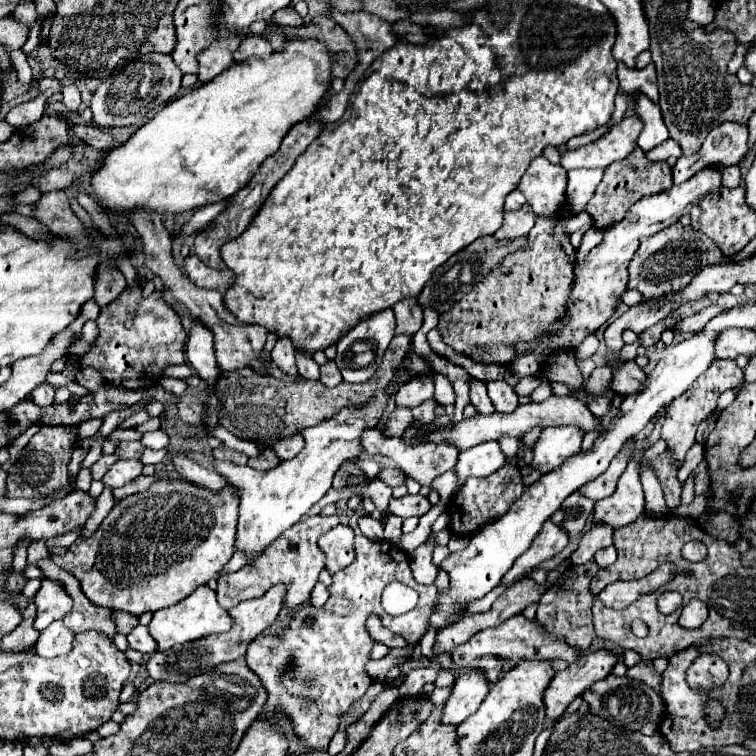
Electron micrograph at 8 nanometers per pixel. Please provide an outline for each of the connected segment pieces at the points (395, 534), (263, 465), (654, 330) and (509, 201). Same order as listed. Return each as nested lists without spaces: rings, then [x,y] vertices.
[[[387,515],[387,519],[383,521],[383,525],[385,525],[385,541],[395,543],[395,545],[399,543],[399,537],[401,537],[401,523],[403,523],[401,517]]]
[[[261,449],[261,455],[259,457],[253,457],[249,461],[249,465],[253,465],[255,469],[261,469],[261,471],[267,471],[267,469],[273,469],[275,465],[279,463],[279,457],[273,453],[273,449]]]
[[[673,317],[673,319],[667,319],[667,321],[659,321],[657,325],[653,325],[653,327],[645,329],[645,331],[639,335],[641,347],[645,347],[645,349],[647,349],[647,347],[655,345],[655,343],[661,339],[661,333],[663,333],[665,329],[675,329],[679,321],[681,321],[681,317]]]
[[[515,189],[515,191],[511,191],[511,193],[507,195],[507,199],[505,199],[505,211],[515,211],[515,209],[519,209],[523,203],[525,203],[523,193],[521,193],[519,189]]]

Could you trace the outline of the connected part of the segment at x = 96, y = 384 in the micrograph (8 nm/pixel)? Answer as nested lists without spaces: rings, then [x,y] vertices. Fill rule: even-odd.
[[[92,367],[82,368],[76,376],[76,382],[87,387],[90,392],[95,392],[104,383],[101,374]]]

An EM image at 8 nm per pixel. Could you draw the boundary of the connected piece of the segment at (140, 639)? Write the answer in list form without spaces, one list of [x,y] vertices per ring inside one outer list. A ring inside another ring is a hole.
[[[137,625],[137,627],[127,635],[127,639],[129,639],[129,647],[133,647],[135,651],[139,651],[139,653],[143,653],[143,655],[151,655],[151,653],[157,651],[155,639],[153,639],[151,633],[147,631],[147,627],[143,627],[143,625]]]

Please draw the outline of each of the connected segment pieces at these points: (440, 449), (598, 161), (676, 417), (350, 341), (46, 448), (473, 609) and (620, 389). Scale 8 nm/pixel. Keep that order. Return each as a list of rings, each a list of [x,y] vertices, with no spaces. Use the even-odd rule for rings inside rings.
[[[367,429],[363,433],[363,449],[369,455],[391,457],[405,473],[427,487],[437,477],[437,469],[451,469],[457,461],[455,457],[461,453],[459,449],[453,449],[453,445],[437,443],[405,447],[399,439],[381,437],[379,429]],[[449,455],[453,455],[453,459],[449,459]]]
[[[627,115],[621,123],[613,125],[603,137],[597,141],[577,147],[577,149],[561,149],[561,165],[563,169],[593,169],[593,167],[609,167],[613,161],[625,159],[633,147],[637,147],[637,137],[641,133],[641,121],[637,117]]]
[[[713,361],[709,369],[701,377],[697,377],[697,381],[681,397],[677,397],[677,401],[673,401],[667,407],[661,437],[667,441],[667,449],[673,453],[673,459],[677,461],[677,465],[683,463],[687,449],[695,443],[697,425],[717,407],[717,399],[721,391],[737,387],[739,383],[743,383],[743,371],[737,367],[735,361]]]
[[[385,309],[385,311],[381,311],[369,319],[363,319],[345,337],[341,337],[341,341],[337,343],[335,361],[337,361],[337,367],[341,369],[343,379],[347,383],[367,381],[375,373],[379,361],[383,359],[383,353],[385,353],[387,345],[391,343],[393,335],[395,335],[395,313],[393,313],[393,309]]]
[[[41,427],[29,441],[29,445],[21,451],[21,457],[13,463],[7,473],[7,497],[25,497],[25,499],[43,499],[65,487],[67,479],[67,463],[73,453],[73,445],[77,441],[77,427]]]
[[[501,584],[490,591],[487,595],[485,595],[485,597],[481,598],[481,600],[473,601],[470,603],[465,613],[466,616],[472,615],[473,613],[483,613],[488,611],[491,608],[491,605],[497,600],[497,598],[509,587],[510,585]]]
[[[627,361],[625,365],[621,365],[621,369],[617,369],[617,373],[613,373],[609,389],[621,395],[631,395],[637,393],[637,389],[641,389],[643,381],[645,381],[643,369],[635,361]]]

